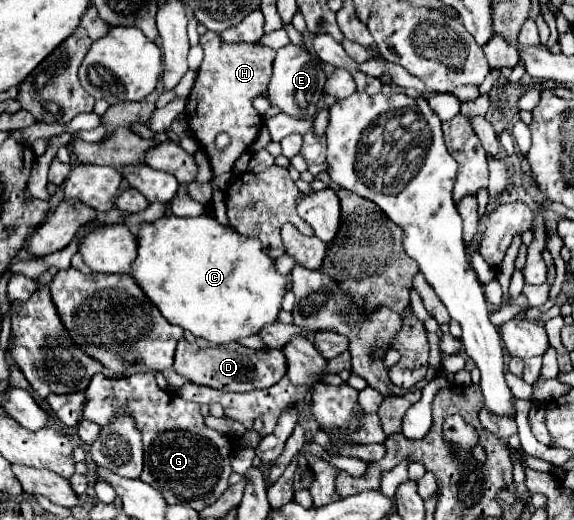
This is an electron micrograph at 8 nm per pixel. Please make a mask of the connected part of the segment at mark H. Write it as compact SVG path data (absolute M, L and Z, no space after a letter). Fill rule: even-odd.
M215 31L201 35L201 47L205 51L205 59L187 101L187 123L191 123L195 139L207 153L213 173L221 175L233 171L233 163L255 143L259 129L263 127L261 115L253 109L251 101L267 91L269 65L275 59L275 51L271 47L257 47L257 43L223 43ZM219 133L227 133L231 137L231 143L225 149L215 147L215 137Z

